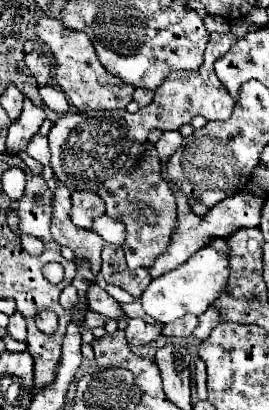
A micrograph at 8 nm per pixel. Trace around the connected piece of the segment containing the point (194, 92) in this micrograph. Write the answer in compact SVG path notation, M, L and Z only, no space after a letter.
M210 33L204 52L204 63L196 71L176 71L170 73L164 83L156 89L156 99L142 107L138 113L128 113L126 109L116 111L86 111L86 113L66 113L50 129L48 141L52 149L50 167L54 177L64 183L70 191L96 191L106 179L120 173L128 159L128 151L134 143L146 143L152 129L180 129L190 123L196 115L206 117L208 121L228 119L234 107L234 97L220 83L214 73L214 61L228 53L236 43L236 35L228 33Z

